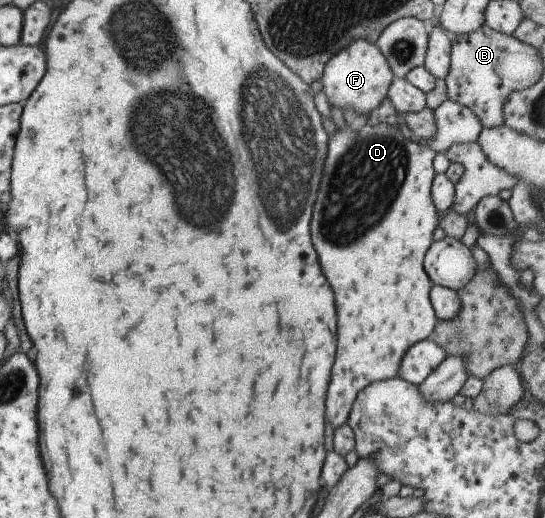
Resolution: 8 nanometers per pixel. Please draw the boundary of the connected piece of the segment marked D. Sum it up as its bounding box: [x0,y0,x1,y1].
[311,121,438,428]

